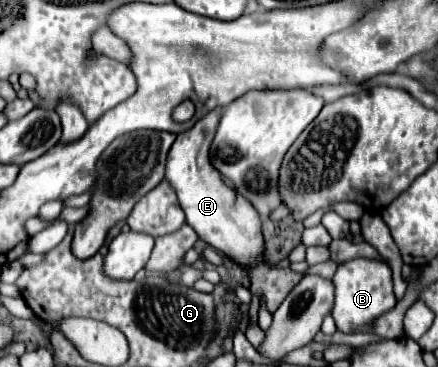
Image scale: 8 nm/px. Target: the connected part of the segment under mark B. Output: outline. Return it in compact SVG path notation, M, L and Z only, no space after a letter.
M355 258L349 262L339 264L335 276L335 304L331 310L331 316L337 324L337 330L345 334L359 334L361 328L371 326L379 316L387 314L395 308L395 296L393 296L393 282L391 282L391 268L385 262L367 260L367 258Z

